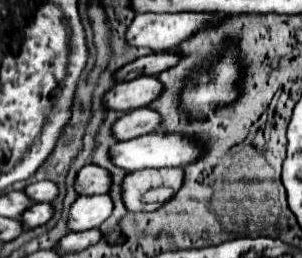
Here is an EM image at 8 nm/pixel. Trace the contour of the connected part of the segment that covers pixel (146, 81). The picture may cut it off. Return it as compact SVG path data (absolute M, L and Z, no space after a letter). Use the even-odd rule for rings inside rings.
M138 76L134 80L116 84L104 96L104 104L108 108L128 112L128 110L152 104L160 96L162 90L164 90L164 86L156 76Z

